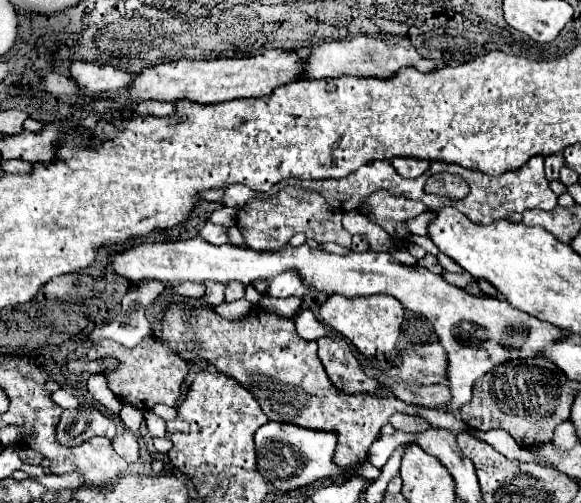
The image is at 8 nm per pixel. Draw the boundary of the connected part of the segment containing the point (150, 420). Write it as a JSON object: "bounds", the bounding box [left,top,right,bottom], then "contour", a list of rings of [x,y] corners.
{"bounds":[144,412,166,436],"contour":[[[144,412],[144,418],[146,418],[146,426],[150,430],[152,436],[166,436],[166,422],[158,416],[154,416],[152,412]]]}

